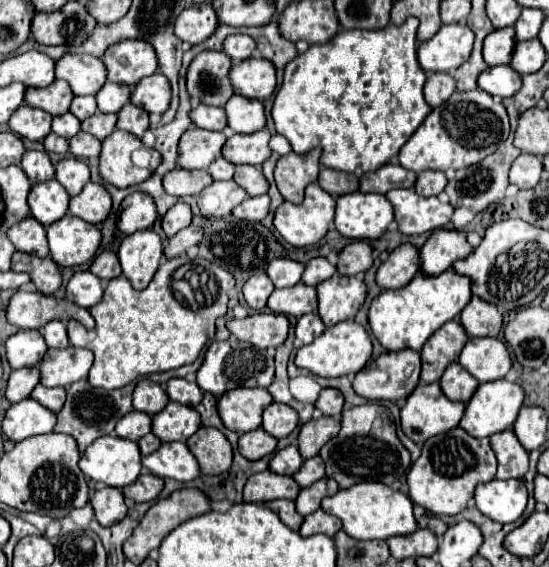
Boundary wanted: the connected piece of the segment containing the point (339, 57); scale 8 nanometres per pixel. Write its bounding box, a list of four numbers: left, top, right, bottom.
[271,18,431,174]

